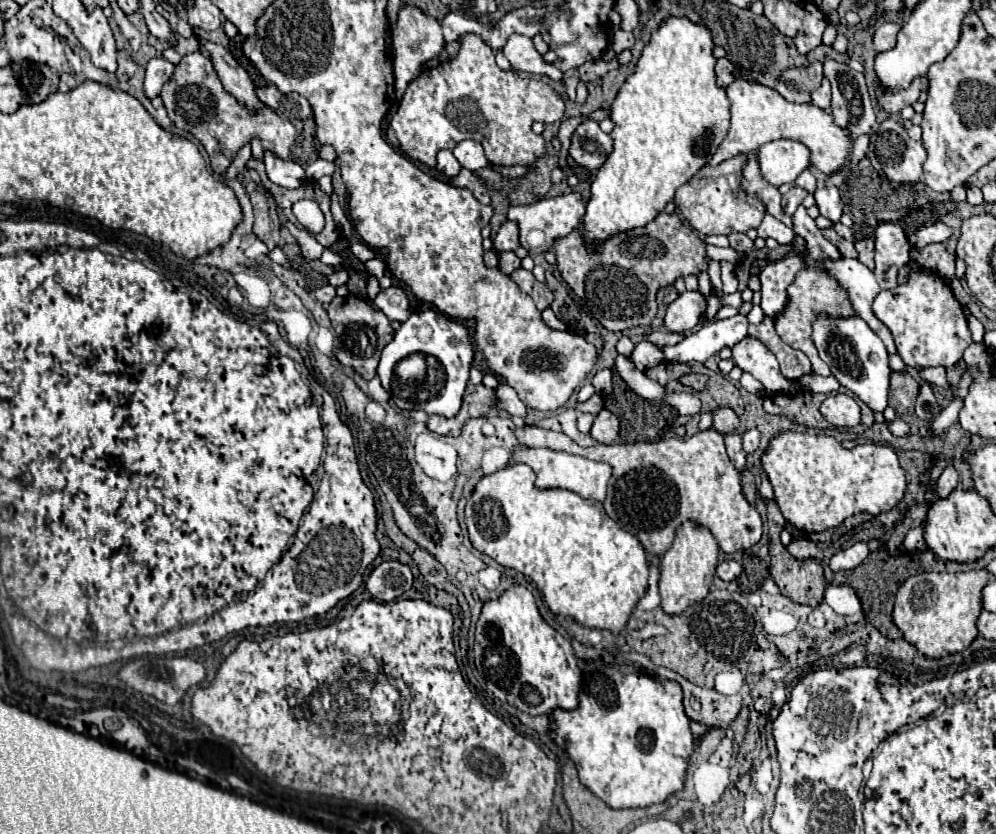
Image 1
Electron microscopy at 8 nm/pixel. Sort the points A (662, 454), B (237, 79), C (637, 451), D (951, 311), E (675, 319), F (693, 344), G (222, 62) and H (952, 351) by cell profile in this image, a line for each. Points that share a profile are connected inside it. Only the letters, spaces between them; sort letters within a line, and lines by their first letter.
A C
B G
D H
E
F

